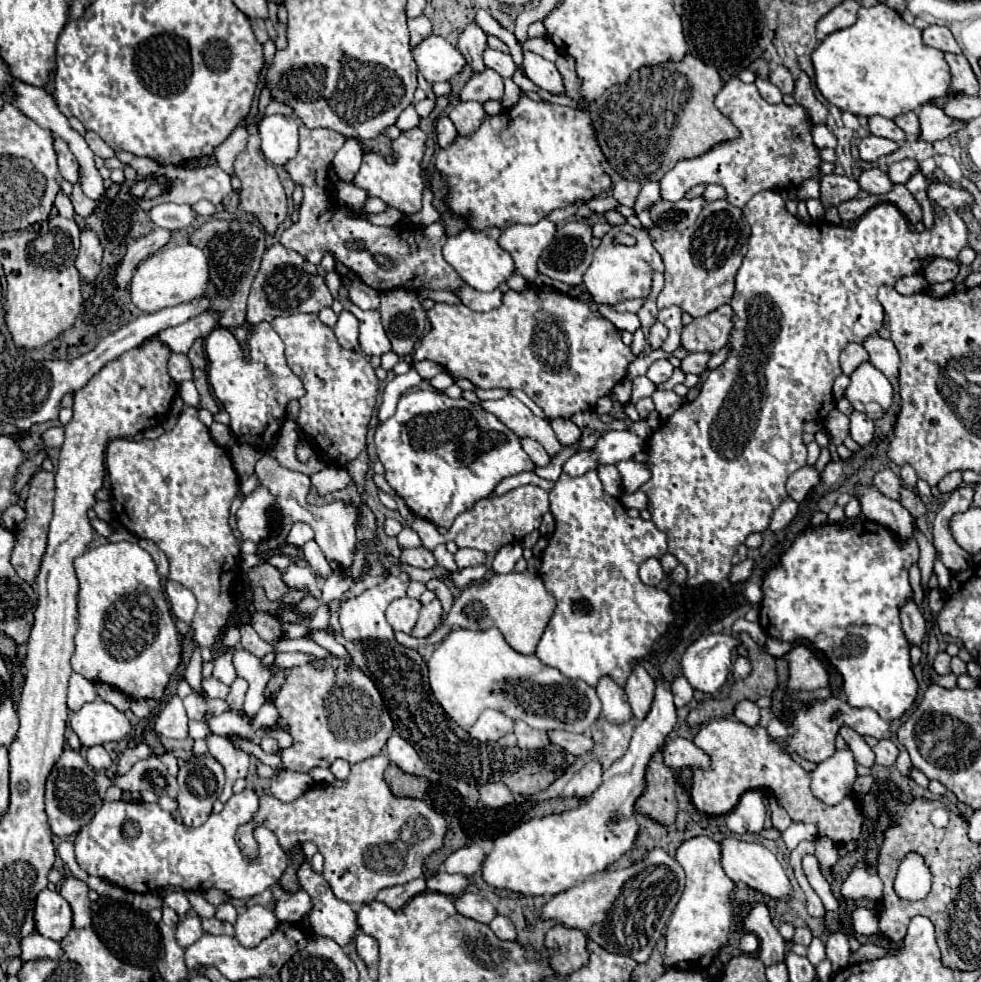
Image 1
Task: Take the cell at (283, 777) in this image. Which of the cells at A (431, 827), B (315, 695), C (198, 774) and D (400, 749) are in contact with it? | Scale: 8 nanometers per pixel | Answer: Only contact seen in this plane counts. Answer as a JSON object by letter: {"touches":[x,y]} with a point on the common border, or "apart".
{"A":{"touches":[292,799]},"B":{"touches":[296,771]},"C":"apart","D":"apart"}

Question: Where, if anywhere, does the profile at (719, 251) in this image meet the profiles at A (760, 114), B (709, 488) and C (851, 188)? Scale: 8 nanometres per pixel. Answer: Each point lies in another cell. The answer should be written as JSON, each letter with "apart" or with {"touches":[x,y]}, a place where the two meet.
{"A":{"touches":[733,204]},"B":{"touches":[744,255]},"C":"apart"}

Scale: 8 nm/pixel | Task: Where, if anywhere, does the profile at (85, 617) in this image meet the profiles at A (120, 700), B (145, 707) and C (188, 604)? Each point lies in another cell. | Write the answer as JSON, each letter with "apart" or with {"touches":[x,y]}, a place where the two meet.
{"A":{"touches":[116,688]},"B":{"touches":[146,698]},"C":{"touches":[170,606]}}

